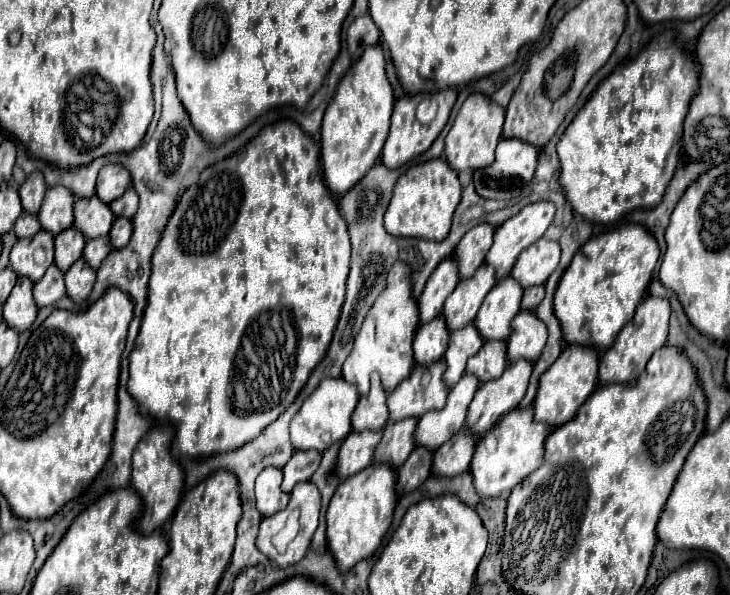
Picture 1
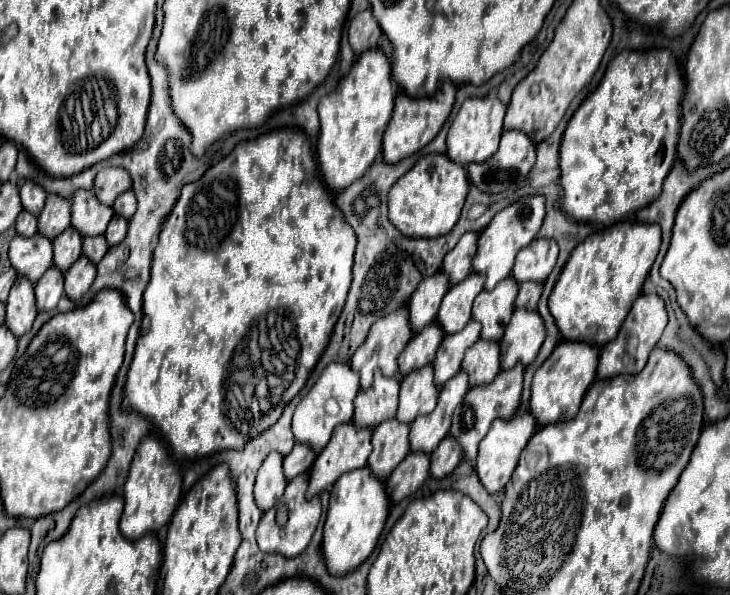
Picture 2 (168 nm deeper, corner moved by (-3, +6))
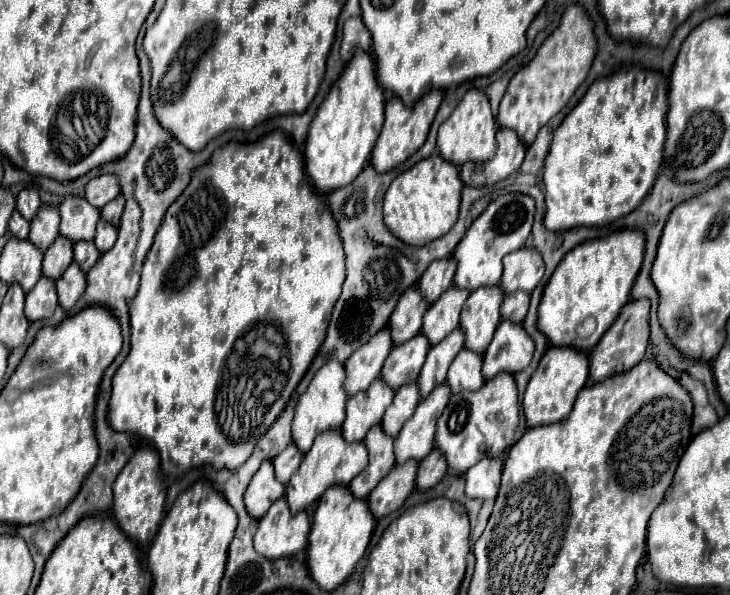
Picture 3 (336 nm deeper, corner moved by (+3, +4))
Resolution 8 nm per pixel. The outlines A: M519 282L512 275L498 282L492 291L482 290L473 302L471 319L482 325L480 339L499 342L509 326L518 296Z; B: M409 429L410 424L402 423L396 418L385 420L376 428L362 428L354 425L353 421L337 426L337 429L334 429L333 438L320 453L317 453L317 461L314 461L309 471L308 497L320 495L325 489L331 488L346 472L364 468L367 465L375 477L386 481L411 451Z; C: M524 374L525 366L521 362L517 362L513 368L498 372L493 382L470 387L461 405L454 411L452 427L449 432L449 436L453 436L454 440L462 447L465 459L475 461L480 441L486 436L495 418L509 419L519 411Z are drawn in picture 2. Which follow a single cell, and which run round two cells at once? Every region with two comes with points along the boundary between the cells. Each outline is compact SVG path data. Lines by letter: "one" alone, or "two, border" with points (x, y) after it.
A: one
B: two, border (373, 428), (370, 439), (371, 450), (366, 459), (367, 464)
C: one

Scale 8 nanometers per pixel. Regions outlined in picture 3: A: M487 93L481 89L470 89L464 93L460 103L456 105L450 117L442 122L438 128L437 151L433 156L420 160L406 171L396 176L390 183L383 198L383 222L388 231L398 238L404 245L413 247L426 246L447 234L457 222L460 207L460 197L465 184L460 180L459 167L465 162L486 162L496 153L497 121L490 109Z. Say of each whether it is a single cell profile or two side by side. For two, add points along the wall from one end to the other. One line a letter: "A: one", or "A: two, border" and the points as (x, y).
A: two, border (436, 152), (447, 159), (458, 167)

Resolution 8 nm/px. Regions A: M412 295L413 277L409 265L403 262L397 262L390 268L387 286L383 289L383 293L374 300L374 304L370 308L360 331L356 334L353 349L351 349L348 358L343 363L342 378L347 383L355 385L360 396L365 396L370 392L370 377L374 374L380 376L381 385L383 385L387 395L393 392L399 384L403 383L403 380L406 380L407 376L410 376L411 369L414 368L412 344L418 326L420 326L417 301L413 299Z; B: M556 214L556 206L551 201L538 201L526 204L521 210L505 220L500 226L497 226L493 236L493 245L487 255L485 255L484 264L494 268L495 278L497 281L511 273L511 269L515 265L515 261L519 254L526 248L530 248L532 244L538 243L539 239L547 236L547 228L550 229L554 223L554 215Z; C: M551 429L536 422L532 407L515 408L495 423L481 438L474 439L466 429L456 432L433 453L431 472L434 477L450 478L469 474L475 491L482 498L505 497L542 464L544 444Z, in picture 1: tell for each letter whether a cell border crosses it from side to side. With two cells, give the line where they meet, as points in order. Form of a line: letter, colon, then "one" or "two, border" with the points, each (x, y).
A: one
B: one
C: two, border (476, 439), (472, 456), (467, 473)

